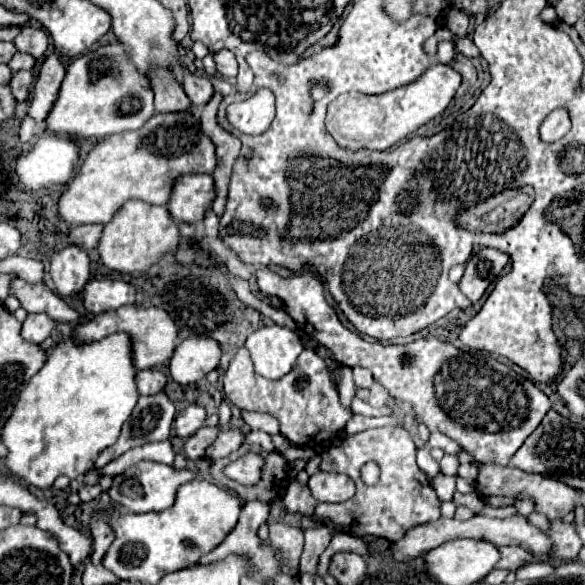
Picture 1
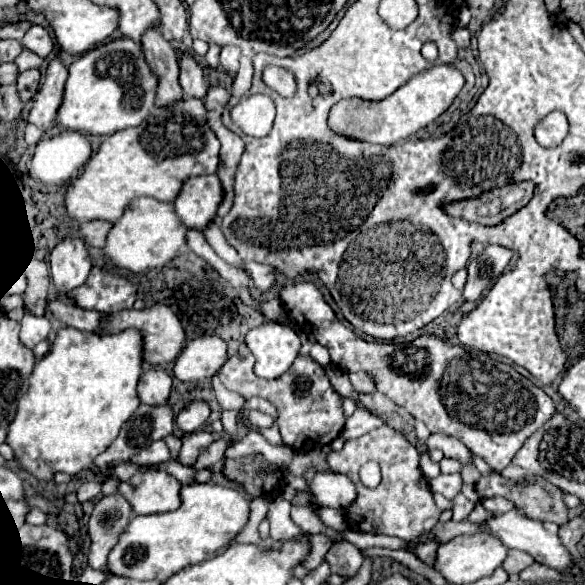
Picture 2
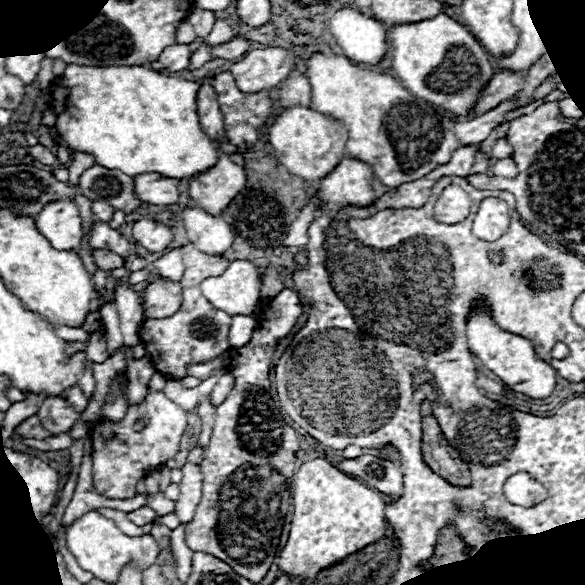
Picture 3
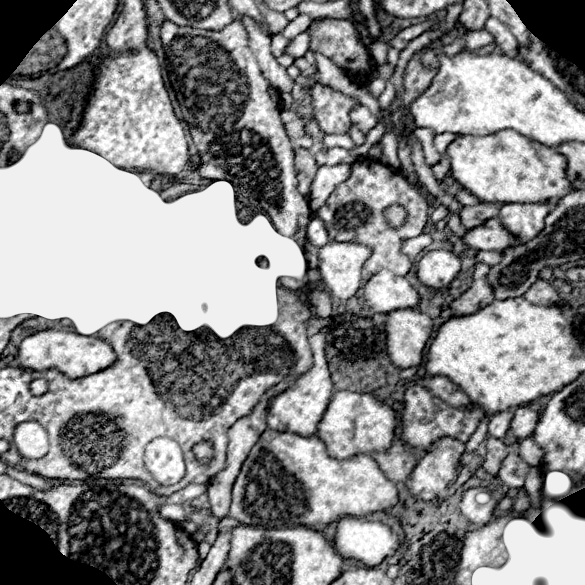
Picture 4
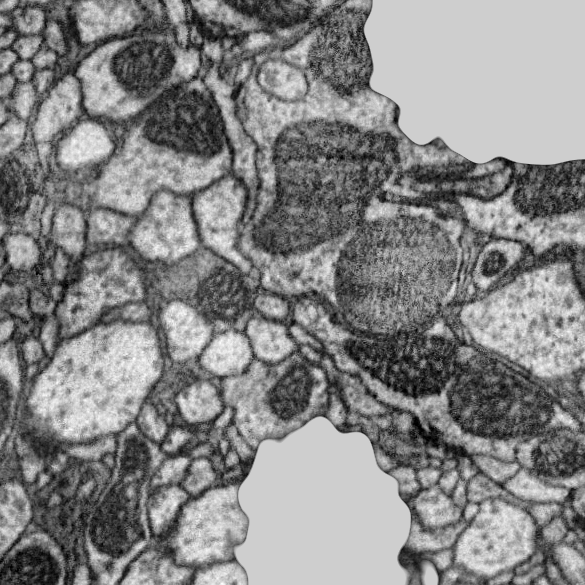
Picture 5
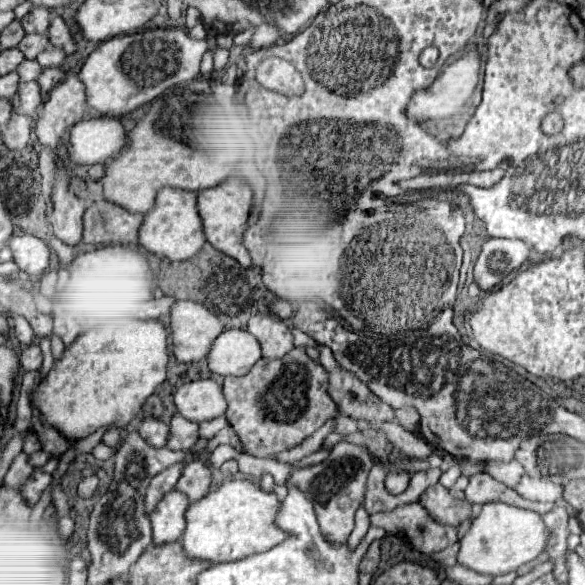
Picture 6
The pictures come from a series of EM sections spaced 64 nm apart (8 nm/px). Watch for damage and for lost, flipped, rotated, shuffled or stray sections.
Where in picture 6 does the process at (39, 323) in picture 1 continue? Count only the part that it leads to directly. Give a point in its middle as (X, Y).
(32, 357)

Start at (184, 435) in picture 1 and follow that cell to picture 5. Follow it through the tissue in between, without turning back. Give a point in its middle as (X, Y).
(199, 403)

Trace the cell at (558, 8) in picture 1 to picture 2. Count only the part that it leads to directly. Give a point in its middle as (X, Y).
(575, 5)

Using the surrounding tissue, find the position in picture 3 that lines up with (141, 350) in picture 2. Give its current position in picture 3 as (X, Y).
(193, 165)

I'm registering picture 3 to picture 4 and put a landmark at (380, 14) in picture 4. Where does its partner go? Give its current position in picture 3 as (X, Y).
(68, 478)

